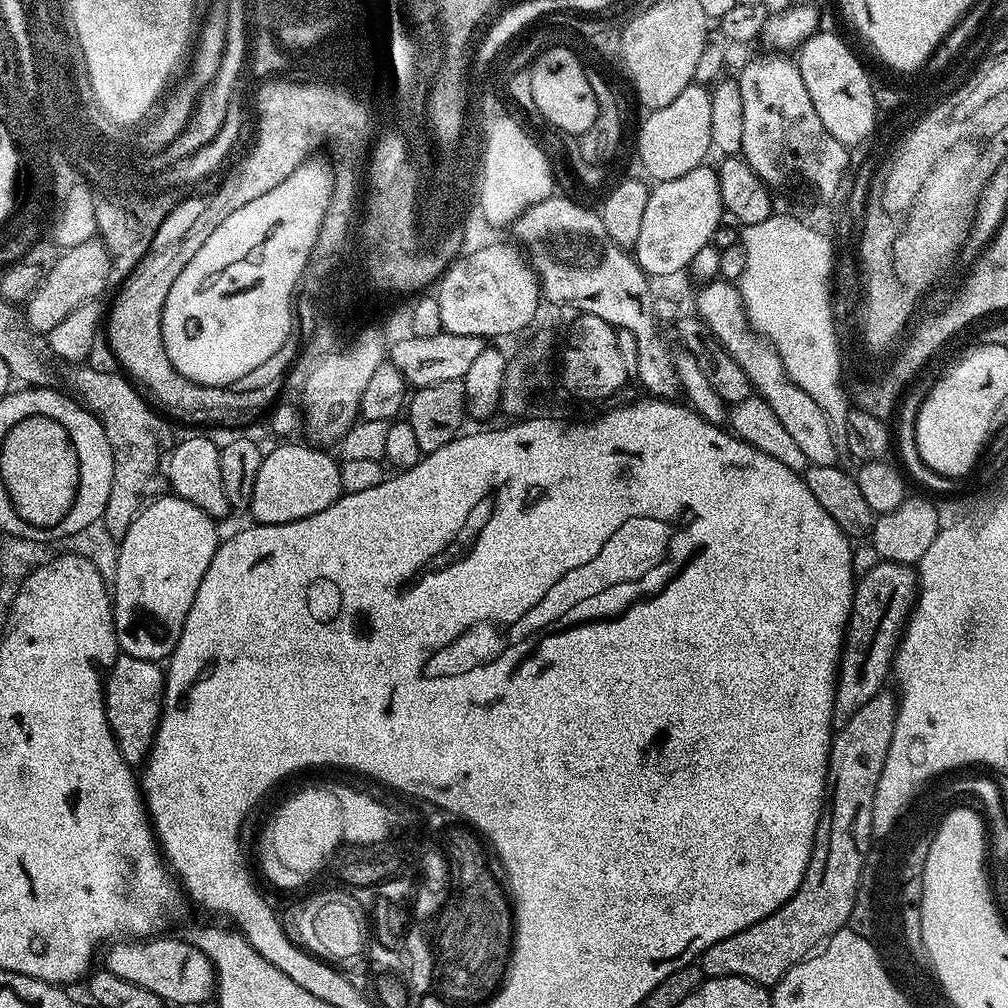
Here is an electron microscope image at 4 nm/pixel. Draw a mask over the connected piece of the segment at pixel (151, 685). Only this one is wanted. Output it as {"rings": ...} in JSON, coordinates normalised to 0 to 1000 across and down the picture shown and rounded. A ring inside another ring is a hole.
{"rings":[[[122,649],[116,650],[105,668],[103,703],[107,719],[121,752],[132,760],[142,759],[151,744],[151,733],[155,730],[155,720],[159,717],[164,670],[164,664],[156,656]]]}

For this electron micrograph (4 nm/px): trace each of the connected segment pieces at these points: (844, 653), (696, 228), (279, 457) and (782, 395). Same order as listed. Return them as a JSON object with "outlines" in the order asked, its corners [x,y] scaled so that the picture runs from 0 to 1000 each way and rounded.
{"outlines":[[[[870,557],[863,566],[848,576],[845,589],[845,608],[837,628],[837,642],[833,649],[833,661],[829,668],[829,688],[825,717],[832,720],[843,716],[863,692],[874,689],[877,674],[882,674],[885,656],[897,621],[911,590],[911,569],[902,560]]],[[[695,165],[677,177],[656,179],[643,191],[637,225],[629,247],[629,257],[644,275],[667,272],[684,265],[688,252],[706,241],[706,233],[716,224],[718,201],[712,188],[710,167]]],[[[278,438],[271,448],[261,449],[248,499],[254,520],[283,520],[308,514],[308,510],[326,504],[339,490],[334,453],[324,452],[324,447],[305,439],[290,439],[294,438]]],[[[709,276],[701,279],[695,286],[698,287],[695,290],[691,289],[688,294],[689,313],[698,318],[698,322],[710,333],[710,338],[722,348],[724,355],[732,363],[736,363],[740,375],[744,375],[747,386],[761,399],[764,407],[768,407],[768,411],[772,413],[772,419],[780,423],[792,446],[800,450],[803,461],[829,460],[831,456],[829,454],[830,434],[821,422],[819,411],[815,411],[815,407],[812,407],[812,399],[808,399],[808,395],[804,395],[780,371],[776,363],[776,355],[772,355],[766,342],[744,324],[742,313],[738,311],[738,298],[734,294],[733,285],[729,281]]]]}

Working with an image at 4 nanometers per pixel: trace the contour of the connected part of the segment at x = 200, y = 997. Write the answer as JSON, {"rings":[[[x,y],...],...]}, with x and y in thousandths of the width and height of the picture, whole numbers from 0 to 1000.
{"rings":[[[119,931],[106,938],[107,945],[101,952],[102,959],[109,966],[117,966],[117,970],[125,970],[125,974],[133,974],[133,978],[141,978],[141,982],[153,982],[157,990],[168,997],[171,996],[202,996],[211,991],[214,983],[214,963],[202,946],[186,932],[159,933],[163,931]]]}

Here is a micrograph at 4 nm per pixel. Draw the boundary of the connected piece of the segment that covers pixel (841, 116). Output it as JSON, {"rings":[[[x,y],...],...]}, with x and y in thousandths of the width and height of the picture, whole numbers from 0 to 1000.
{"rings":[[[812,30],[792,49],[792,66],[796,81],[804,92],[804,101],[815,117],[815,125],[839,145],[853,143],[869,127],[871,110],[867,101],[867,83],[861,80],[861,71],[853,64],[853,60],[841,49],[837,40],[832,40],[825,32]]]}

